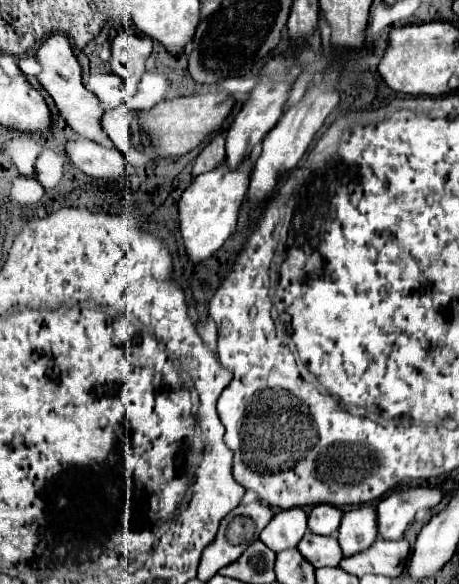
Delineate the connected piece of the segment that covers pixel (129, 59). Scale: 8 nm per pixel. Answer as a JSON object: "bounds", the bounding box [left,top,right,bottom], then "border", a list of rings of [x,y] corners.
{"bounds":[109,29,153,93],"border":[[[121,29],[117,33],[117,37],[113,39],[113,47],[111,47],[111,59],[109,59],[109,65],[113,69],[113,73],[117,73],[123,81],[125,81],[125,87],[135,93],[135,87],[145,71],[145,61],[149,59],[153,51],[153,41],[147,37],[147,35],[137,35],[135,31],[131,29]]]}

